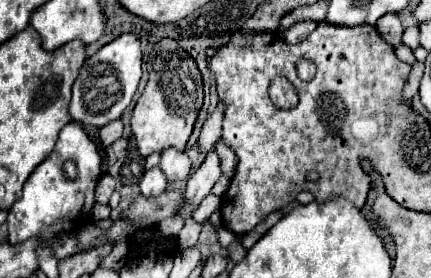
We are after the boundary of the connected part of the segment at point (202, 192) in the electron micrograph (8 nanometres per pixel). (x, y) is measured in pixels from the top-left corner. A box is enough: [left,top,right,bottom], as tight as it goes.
[176,150,222,220]

